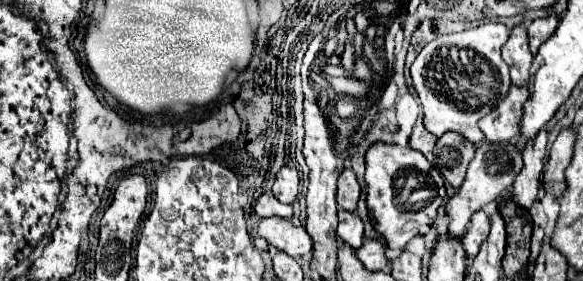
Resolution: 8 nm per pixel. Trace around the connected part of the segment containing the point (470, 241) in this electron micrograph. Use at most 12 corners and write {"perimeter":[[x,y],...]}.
{"perimeter":[[484,211],[470,219],[470,227],[462,237],[466,257],[472,261],[490,231]]}

